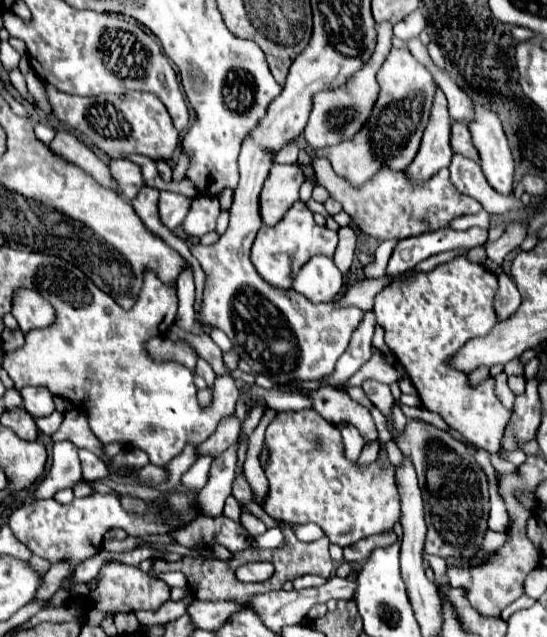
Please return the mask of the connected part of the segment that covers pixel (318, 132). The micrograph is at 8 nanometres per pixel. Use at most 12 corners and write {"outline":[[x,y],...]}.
{"outline":[[393,23],[343,87],[315,95],[305,139],[313,149],[353,139],[373,111]]}

